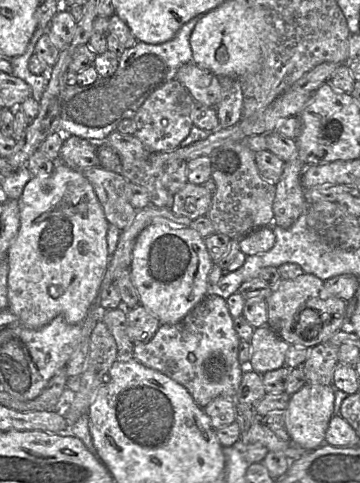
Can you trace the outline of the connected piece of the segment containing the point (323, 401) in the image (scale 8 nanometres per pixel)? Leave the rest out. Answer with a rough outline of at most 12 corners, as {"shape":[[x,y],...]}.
{"shape":[[306,383],[284,413],[305,451],[325,443],[333,385]]}

